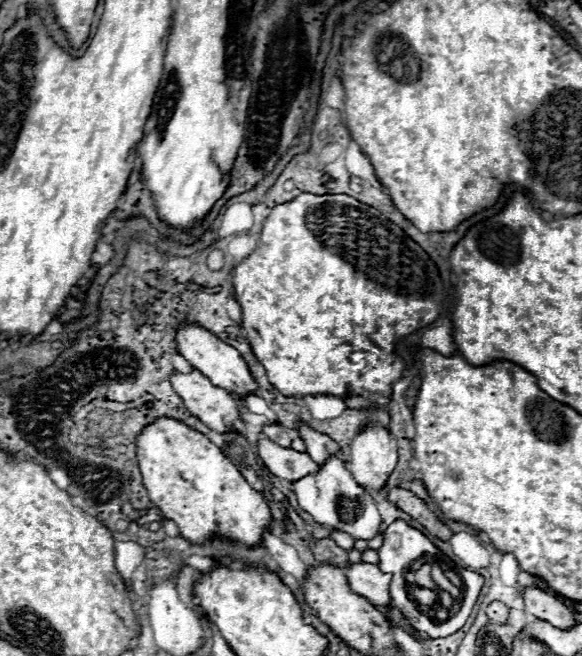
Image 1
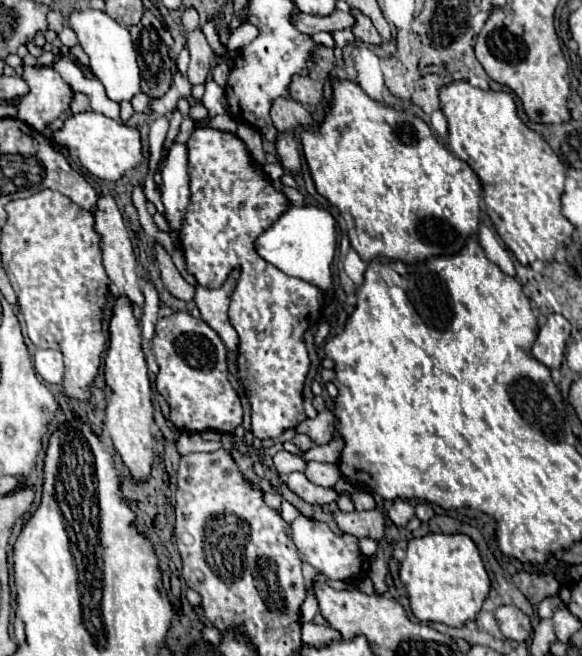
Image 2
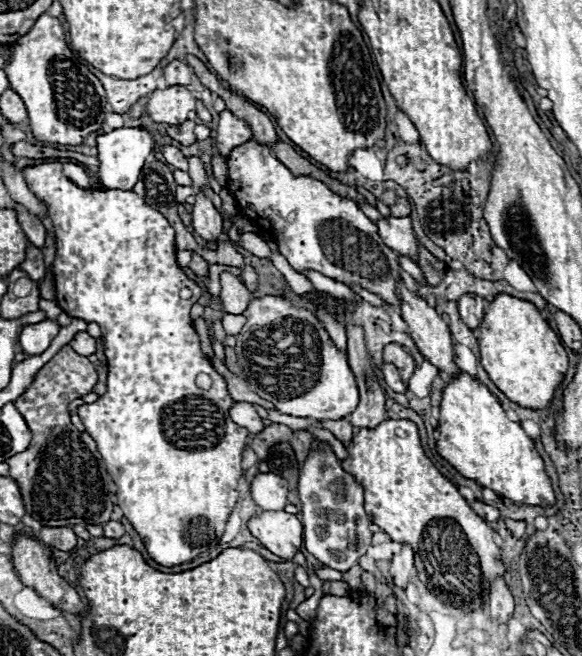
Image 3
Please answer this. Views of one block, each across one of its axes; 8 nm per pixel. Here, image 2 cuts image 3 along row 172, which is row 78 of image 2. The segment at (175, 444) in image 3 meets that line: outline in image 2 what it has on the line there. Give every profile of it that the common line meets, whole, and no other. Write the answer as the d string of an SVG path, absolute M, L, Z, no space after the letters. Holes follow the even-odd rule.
M24 66L22 78L30 86L30 92L18 104L18 118L22 122L36 130L44 130L70 108L74 92L56 70L46 66Z

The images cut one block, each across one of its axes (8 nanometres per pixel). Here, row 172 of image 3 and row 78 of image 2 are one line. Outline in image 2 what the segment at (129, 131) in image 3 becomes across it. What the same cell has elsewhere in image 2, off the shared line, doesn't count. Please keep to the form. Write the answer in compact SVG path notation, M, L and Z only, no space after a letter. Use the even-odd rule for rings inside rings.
M92 8L72 10L68 22L78 36L80 46L90 56L90 70L104 84L108 98L114 102L122 102L138 94L140 92L140 70L136 64L136 50L134 50L130 32L118 22L114 22L106 12L92 10Z

